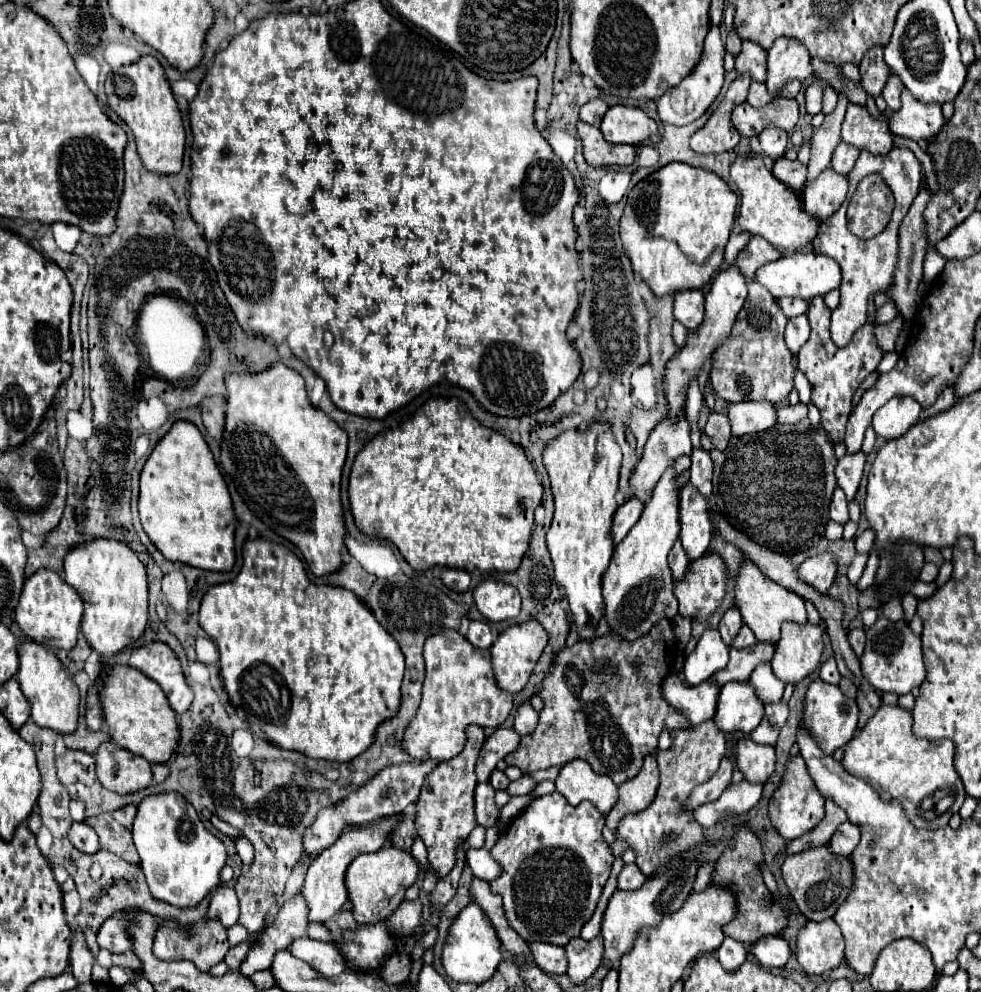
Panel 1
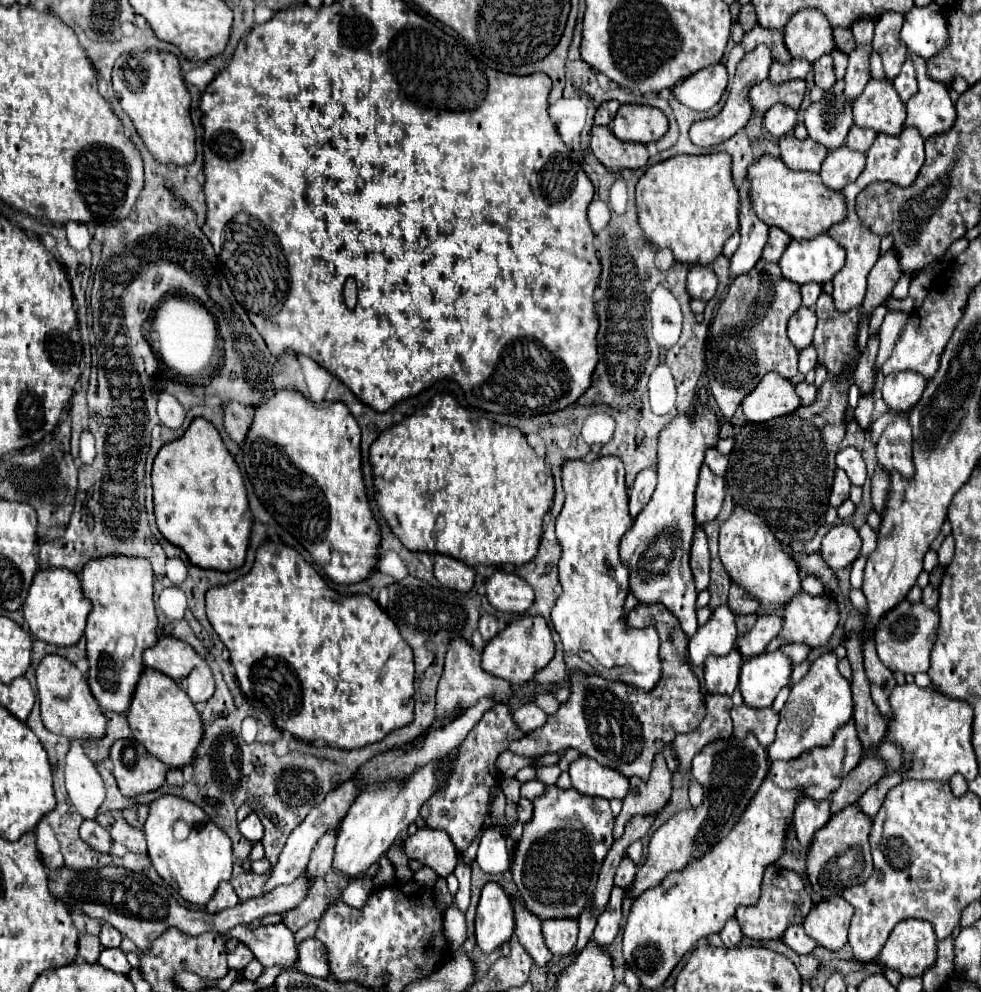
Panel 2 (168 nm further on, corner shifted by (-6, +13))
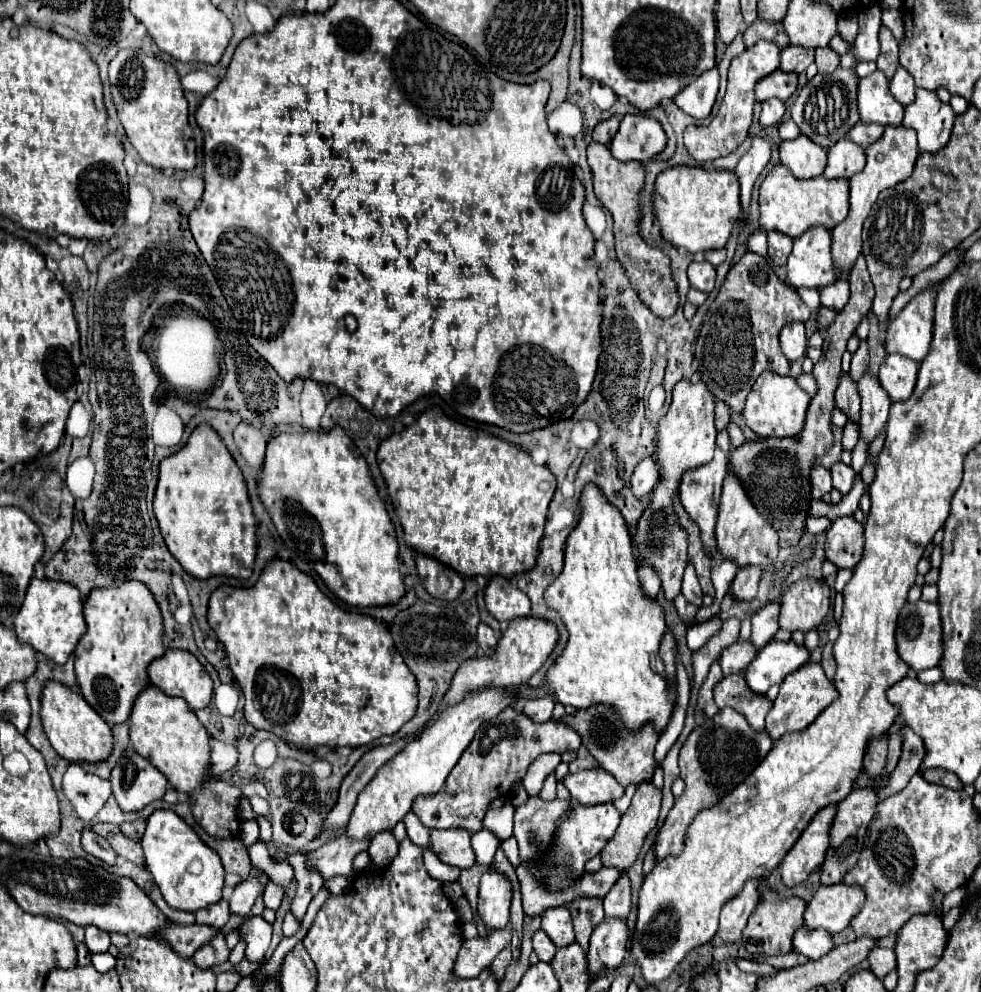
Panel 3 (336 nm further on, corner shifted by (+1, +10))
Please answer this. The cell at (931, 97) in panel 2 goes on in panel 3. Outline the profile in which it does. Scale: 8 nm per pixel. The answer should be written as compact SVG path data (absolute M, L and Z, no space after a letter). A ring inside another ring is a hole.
M918 89L916 101L906 105L902 125L916 131L922 153L938 153L950 139L954 117L952 107L942 103L936 93Z

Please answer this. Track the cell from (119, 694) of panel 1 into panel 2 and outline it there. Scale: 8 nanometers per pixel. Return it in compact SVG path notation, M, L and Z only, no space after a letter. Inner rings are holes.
M143 668L139 676L127 710L127 722L135 740L139 740L149 754L157 756L171 768L181 768L191 762L195 758L195 748L203 738L201 718L189 696L169 676L163 676L153 668Z

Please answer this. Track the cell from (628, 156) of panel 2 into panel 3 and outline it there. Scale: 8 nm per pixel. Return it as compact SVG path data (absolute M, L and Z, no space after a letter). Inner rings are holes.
M590 143L588 147L588 165L592 169L592 177L594 177L594 193L598 197L598 201L612 213L614 217L614 239L616 239L616 259L620 261L620 265L624 267L632 289L638 293L638 299L660 319L668 319L674 315L674 311L678 309L678 291L676 291L676 283L672 279L672 269L670 269L670 257L660 249L660 247L652 247L648 245L642 235L640 235L640 193L644 189L644 165L642 163L620 163L618 159L612 157L608 147L600 147L600 143Z

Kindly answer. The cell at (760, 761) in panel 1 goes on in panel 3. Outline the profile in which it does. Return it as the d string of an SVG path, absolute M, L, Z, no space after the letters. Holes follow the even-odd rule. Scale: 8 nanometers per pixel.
M730 675L716 683L714 699L720 709L728 705L740 711L748 719L748 723L756 727L756 731L764 729L764 719L772 709L772 701L766 695L756 695L754 691L750 691L744 675Z

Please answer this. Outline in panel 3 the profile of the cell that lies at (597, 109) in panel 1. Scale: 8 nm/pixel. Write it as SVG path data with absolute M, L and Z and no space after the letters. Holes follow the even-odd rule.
M610 117L610 119L602 121L602 123L598 123L598 125L596 125L596 129L594 129L594 133L592 133L592 139L594 139L596 143L608 145L608 143L612 141L612 137L616 135L618 125L620 125L620 121L618 121L616 117Z

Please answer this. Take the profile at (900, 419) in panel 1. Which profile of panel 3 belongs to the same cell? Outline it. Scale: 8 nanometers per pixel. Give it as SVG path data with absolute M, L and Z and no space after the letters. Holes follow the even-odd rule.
M888 353L880 365L880 385L888 391L892 401L904 401L912 395L918 377L918 363L900 353Z

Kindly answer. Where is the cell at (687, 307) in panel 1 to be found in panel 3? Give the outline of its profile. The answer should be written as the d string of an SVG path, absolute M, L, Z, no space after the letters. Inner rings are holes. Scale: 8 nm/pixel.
M698 259L688 267L688 279L694 289L710 293L714 289L714 277L716 277L716 269L708 261Z

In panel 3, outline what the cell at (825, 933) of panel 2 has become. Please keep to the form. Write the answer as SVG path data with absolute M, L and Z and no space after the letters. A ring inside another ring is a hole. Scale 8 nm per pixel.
M844 881L834 885L820 885L812 901L806 905L804 925L808 929L824 927L826 931L840 933L850 925L850 919L864 905L866 893L862 887L846 885Z

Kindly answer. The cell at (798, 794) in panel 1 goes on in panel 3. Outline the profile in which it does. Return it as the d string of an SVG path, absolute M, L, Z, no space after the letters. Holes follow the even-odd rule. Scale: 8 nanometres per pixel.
M836 805L818 811L816 819L812 819L812 823L808 825L808 831L804 831L804 835L800 835L800 839L794 843L792 851L788 851L784 863L780 863L778 867L782 883L786 887L800 885L812 871L822 867L826 851L830 847L830 827L834 817Z

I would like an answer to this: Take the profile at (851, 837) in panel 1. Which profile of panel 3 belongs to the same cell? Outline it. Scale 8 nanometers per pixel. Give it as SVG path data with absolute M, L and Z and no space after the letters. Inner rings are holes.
M902 727L902 735L904 735L904 751L902 751L900 763L892 771L888 787L878 789L878 797L880 799L884 799L886 795L894 795L896 791L902 791L908 785L908 779L918 773L918 769L920 769L920 765L924 761L926 747L920 741L920 737L912 729L908 729L908 727Z

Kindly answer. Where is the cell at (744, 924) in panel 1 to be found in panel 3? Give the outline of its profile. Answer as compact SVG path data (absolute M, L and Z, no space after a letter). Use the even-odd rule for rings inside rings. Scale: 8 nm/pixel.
M762 883L760 903L756 907L756 913L752 913L752 919L748 921L744 935L742 935L744 947L752 955L766 955L766 957L786 955L786 953L794 951L792 937L794 937L796 929L800 929L804 925L804 909L806 909L806 903L800 897L778 899L778 895L774 891L770 891L766 883Z

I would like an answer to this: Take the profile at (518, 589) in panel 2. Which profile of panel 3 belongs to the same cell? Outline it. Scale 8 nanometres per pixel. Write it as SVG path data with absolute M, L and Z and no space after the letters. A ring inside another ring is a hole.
M492 577L486 587L486 607L500 623L530 615L530 599L504 577Z

